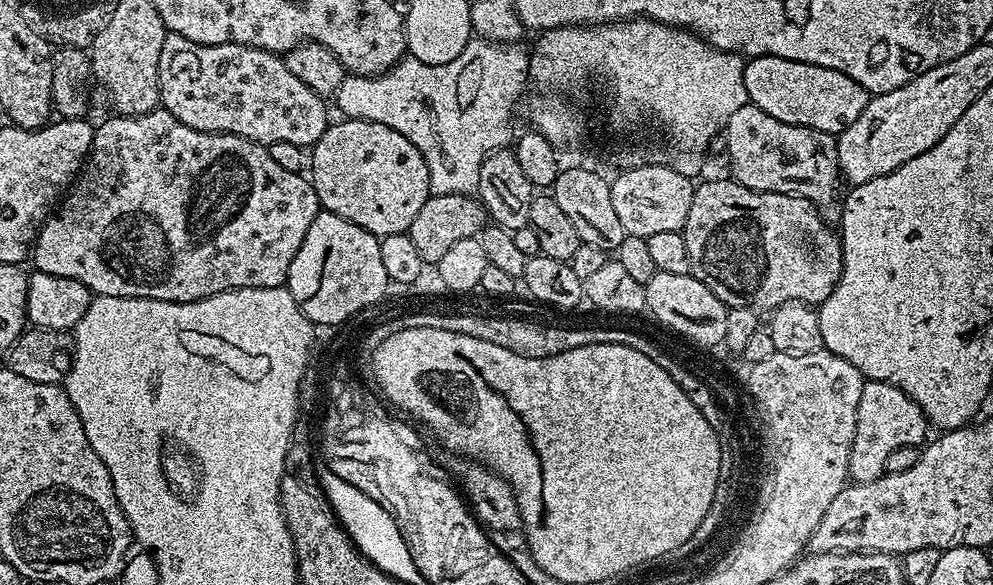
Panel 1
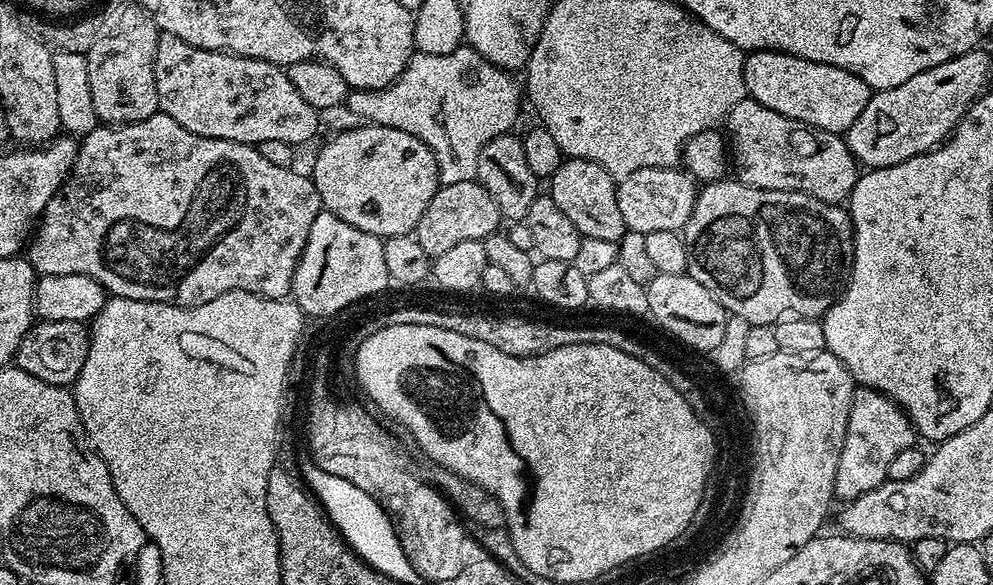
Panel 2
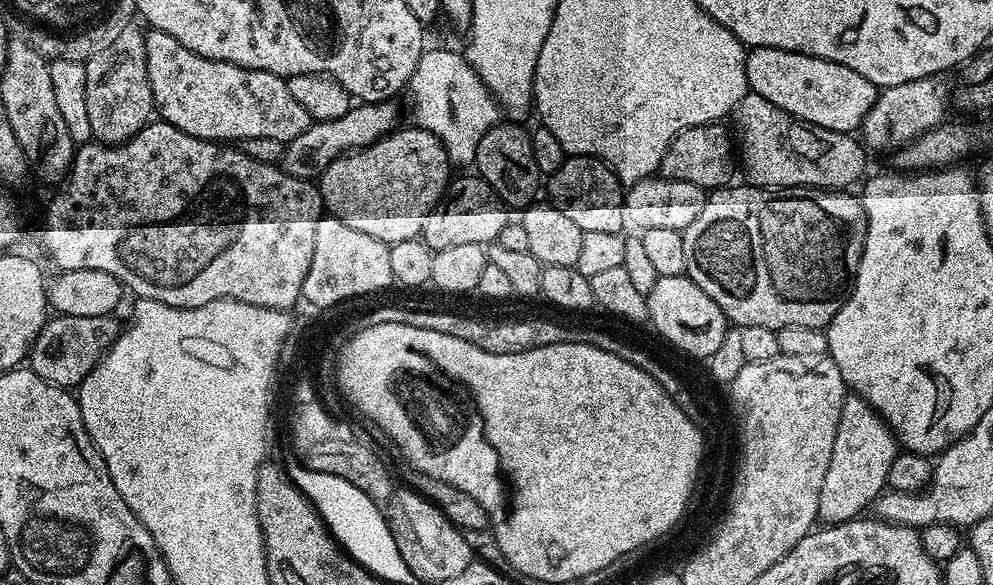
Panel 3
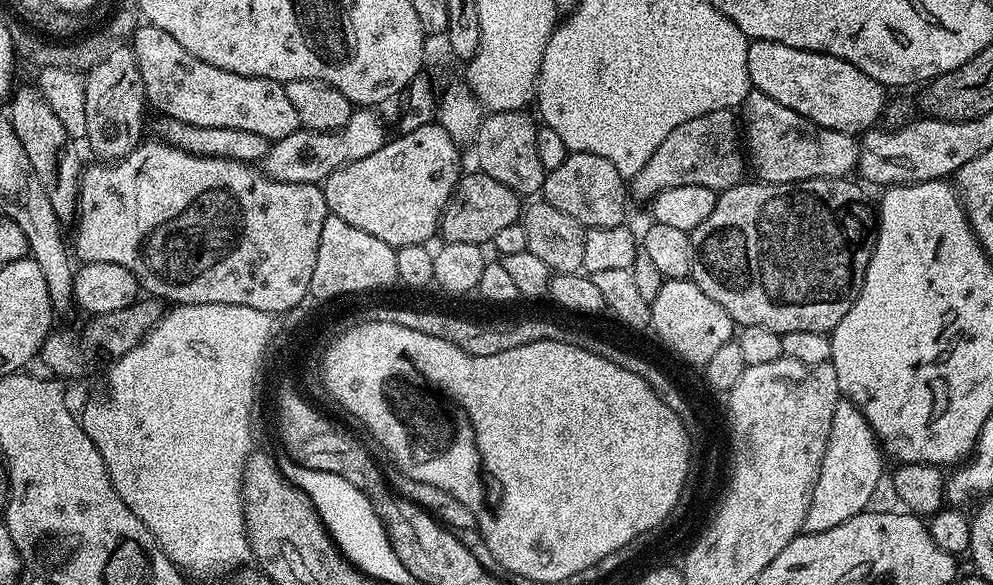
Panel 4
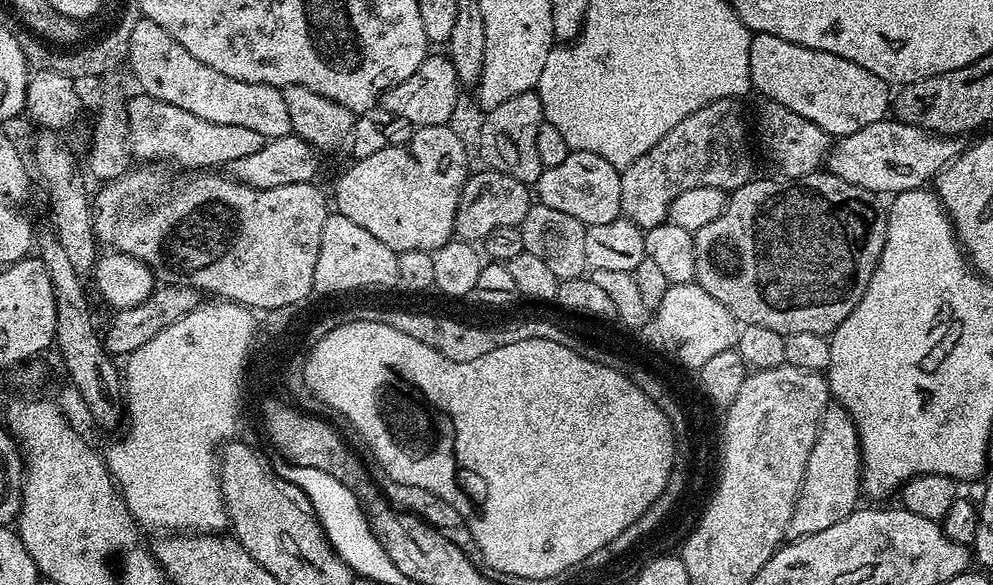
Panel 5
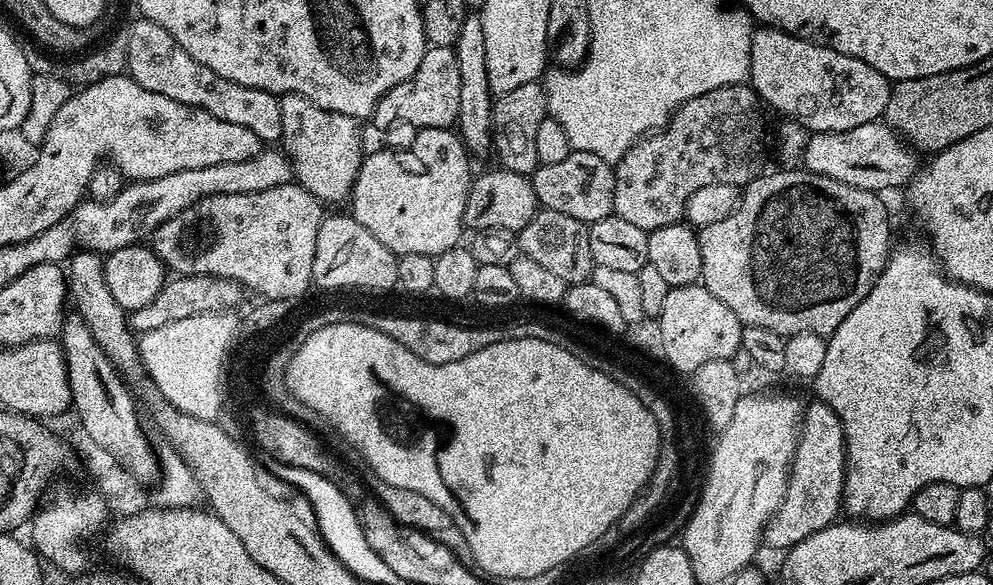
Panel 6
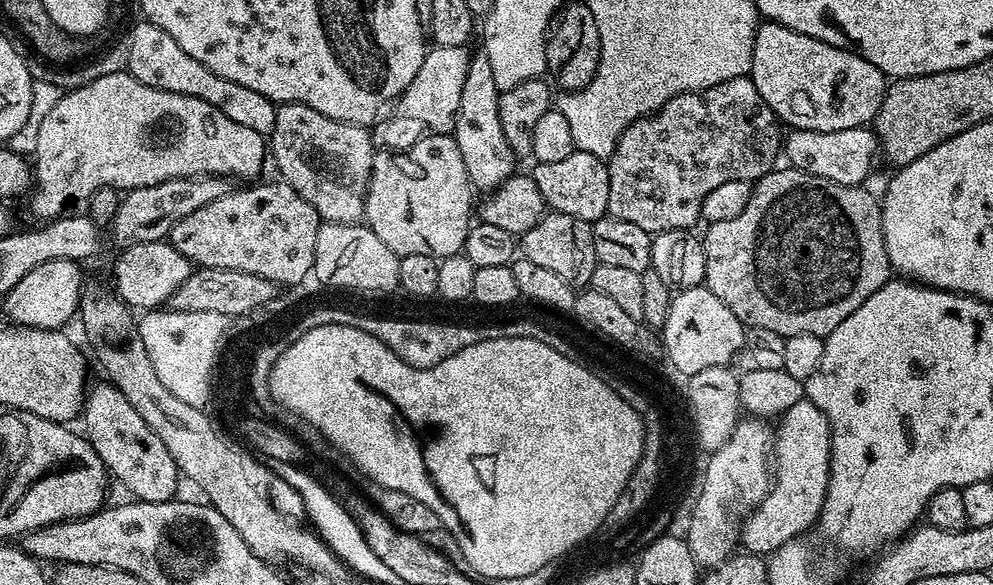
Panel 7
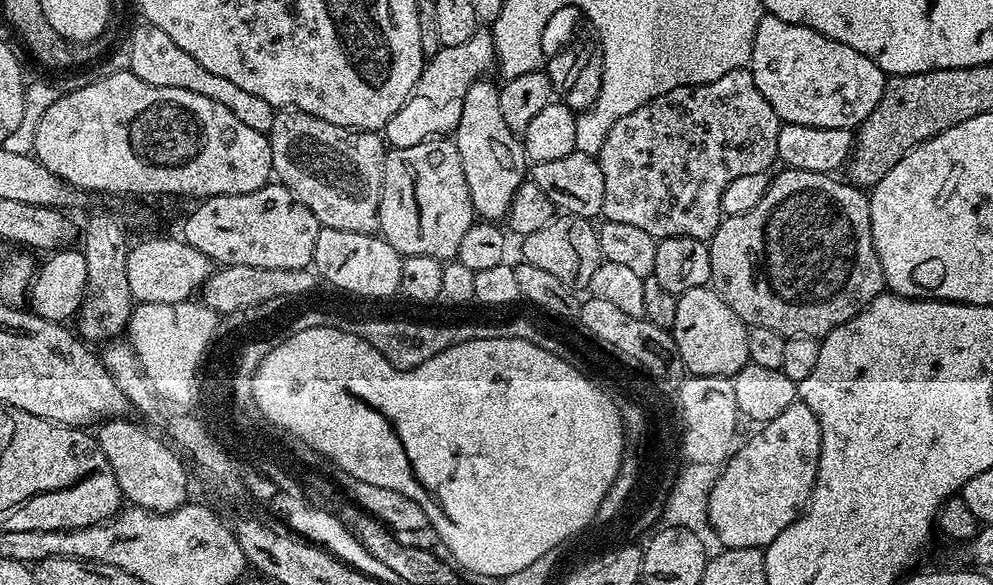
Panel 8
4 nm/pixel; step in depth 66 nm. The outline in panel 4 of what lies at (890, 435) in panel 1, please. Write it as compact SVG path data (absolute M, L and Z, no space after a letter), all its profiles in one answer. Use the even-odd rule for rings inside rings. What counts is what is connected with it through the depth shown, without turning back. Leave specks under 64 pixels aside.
M841 398L838 406L834 406L834 422L830 422L830 438L826 442L818 478L814 482L803 531L825 532L834 526L842 526L842 522L865 511L871 505L868 503L871 502L880 479L883 476L885 479L884 463L886 457L870 422L866 422L862 410L858 410L853 400Z

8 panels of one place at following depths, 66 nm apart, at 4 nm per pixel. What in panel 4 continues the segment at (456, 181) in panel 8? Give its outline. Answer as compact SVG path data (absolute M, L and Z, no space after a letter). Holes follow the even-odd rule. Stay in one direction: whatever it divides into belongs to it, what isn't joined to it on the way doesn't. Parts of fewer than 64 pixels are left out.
M438 122L409 128L400 135L404 136L397 140L396 137L389 139L382 150L374 150L374 154L334 170L322 185L331 215L342 218L342 222L350 222L350 226L358 226L358 230L366 230L366 234L374 234L374 238L382 238L382 242L395 249L411 244L428 244L431 236L437 235L440 216L462 175L461 149Z

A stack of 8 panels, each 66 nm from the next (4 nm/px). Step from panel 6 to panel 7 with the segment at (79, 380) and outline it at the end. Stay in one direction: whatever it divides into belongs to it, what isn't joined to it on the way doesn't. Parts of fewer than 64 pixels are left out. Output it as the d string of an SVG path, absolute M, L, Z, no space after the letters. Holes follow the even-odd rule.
M107 382L93 383L87 389L82 409L83 435L99 454L115 483L124 487L129 497L146 502L166 502L177 495L176 483L182 480L170 450L162 446L162 438L142 422L138 410L126 402L126 394Z

